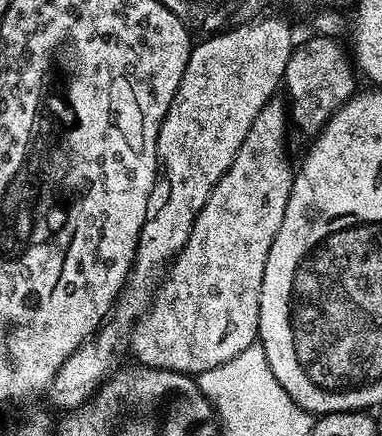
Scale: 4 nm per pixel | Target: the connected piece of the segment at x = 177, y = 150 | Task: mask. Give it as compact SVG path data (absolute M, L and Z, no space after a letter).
M256 16L250 22L232 25L232 30L227 30L224 34L215 34L212 38L207 38L204 42L196 41L191 47L191 55L185 64L185 72L181 76L181 84L177 88L177 92L173 96L173 100L169 104L169 112L165 116L165 120L159 129L159 139L157 140L157 148L159 149L158 165L161 167L161 174L167 177L167 199L163 203L154 207L153 213L148 217L147 223L141 228L139 233L139 243L135 249L135 262L131 266L131 273L127 275L127 285L123 287L123 291L119 293L115 300L113 313L109 320L104 321L103 325L95 331L94 335L87 339L77 352L73 352L73 356L69 356L65 360L65 364L57 372L57 376L53 380L49 397L59 406L64 406L64 411L73 412L78 406L85 405L86 402L94 398L99 387L111 377L112 373L120 369L121 363L124 361L123 353L126 355L129 350L129 339L133 329L133 323L150 307L151 299L156 290L161 285L161 280L166 278L167 271L173 259L179 255L181 248L189 240L189 232L193 228L193 224L197 220L197 216L201 212L201 208L205 208L205 200L209 200L209 196L213 192L213 188L217 184L217 180L221 180L221 176L225 176L225 172L233 164L233 160L237 156L237 148L241 148L241 144L245 140L245 136L249 136L249 128L253 128L253 120L257 116L257 112L261 112L261 108L265 108L265 104L272 101L276 97L275 89L283 86L283 77L285 76L285 68L289 64L289 56L293 49L293 41L291 42L291 26L283 18L265 18L266 16Z

